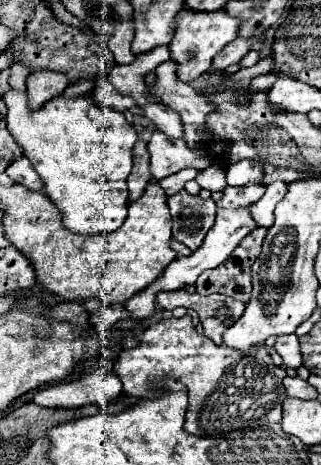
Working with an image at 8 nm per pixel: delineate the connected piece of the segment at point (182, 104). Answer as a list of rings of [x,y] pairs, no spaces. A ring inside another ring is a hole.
[[[169,59],[155,68],[157,72],[157,90],[153,96],[171,106],[177,114],[181,114],[185,142],[189,148],[207,142],[209,136],[205,134],[205,114],[213,110],[207,98],[203,98],[197,90],[177,77],[177,64]]]

